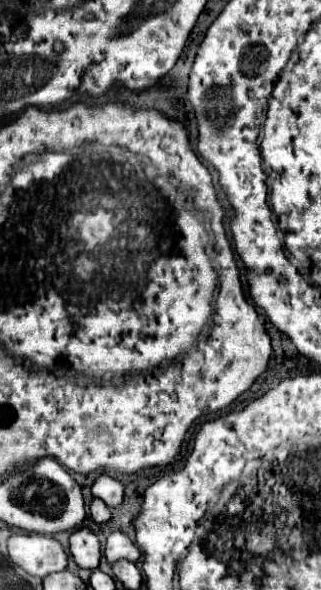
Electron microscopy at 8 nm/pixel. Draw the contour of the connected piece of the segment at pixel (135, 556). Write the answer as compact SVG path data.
M114 531L108 541L106 541L106 549L104 555L108 559L110 565L114 565L114 561L118 559L128 559L132 563L136 563L140 559L140 549L128 539L128 535L124 535L122 531Z

